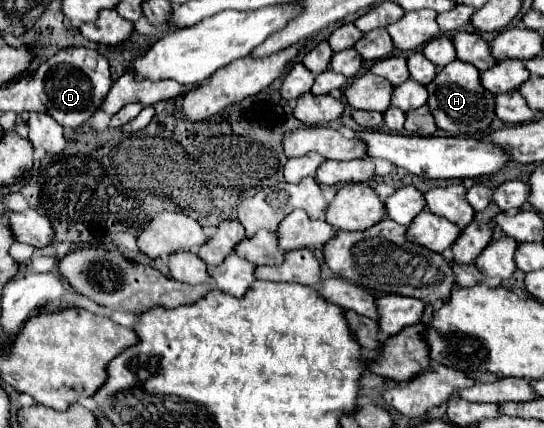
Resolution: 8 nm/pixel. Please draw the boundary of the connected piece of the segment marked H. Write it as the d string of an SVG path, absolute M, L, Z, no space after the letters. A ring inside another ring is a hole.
M454 60L444 66L434 80L426 86L428 90L428 108L434 116L434 122L440 130L448 134L476 134L484 132L494 118L494 94L484 90L480 84L480 72L468 64Z

